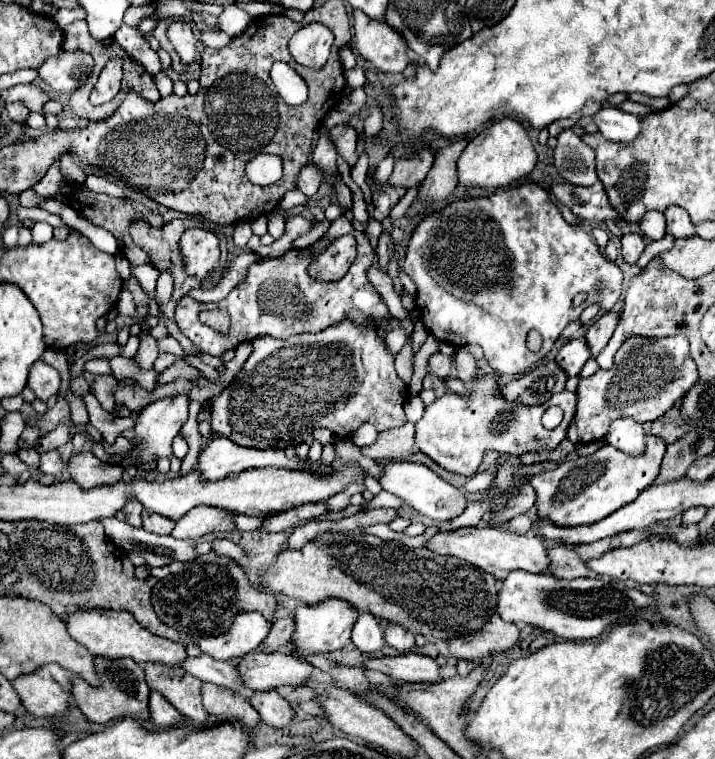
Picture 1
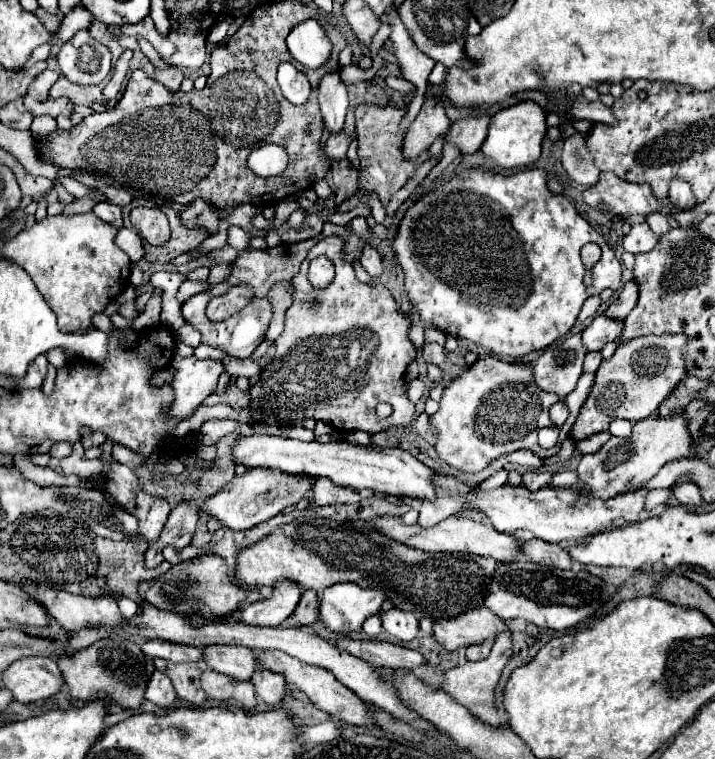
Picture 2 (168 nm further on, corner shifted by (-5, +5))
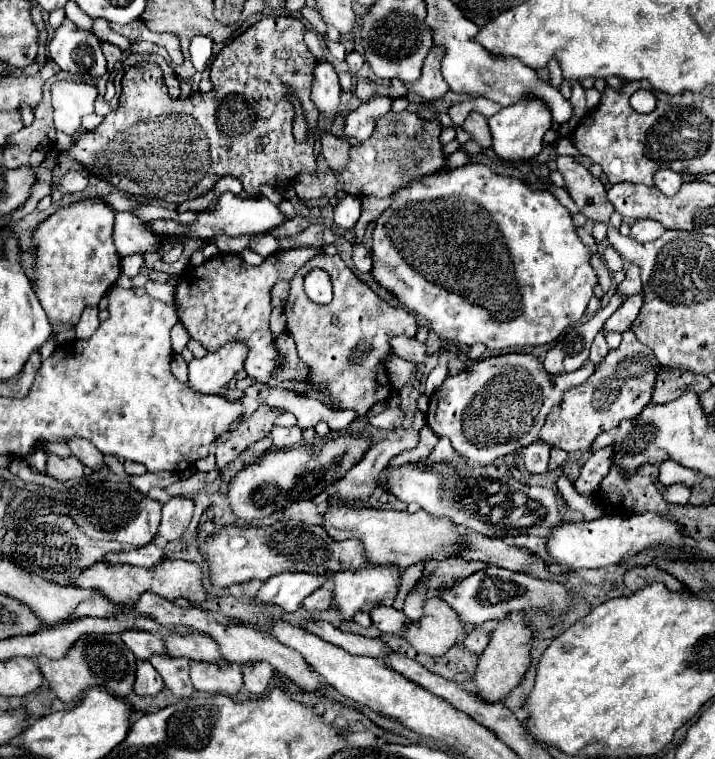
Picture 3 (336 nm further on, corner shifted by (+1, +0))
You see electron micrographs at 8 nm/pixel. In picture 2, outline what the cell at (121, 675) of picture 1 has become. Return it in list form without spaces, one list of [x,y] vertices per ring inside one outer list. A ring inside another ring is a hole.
[[[99,639],[73,655],[57,657],[57,665],[61,667],[63,681],[75,699],[91,701],[95,697],[109,697],[127,709],[137,709],[141,705],[149,675],[155,671],[153,659],[147,657],[137,643],[127,639]]]

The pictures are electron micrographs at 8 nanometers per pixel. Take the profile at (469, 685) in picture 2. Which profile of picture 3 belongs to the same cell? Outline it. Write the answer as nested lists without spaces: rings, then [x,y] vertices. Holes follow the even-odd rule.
[[[511,614],[505,620],[499,622],[497,630],[491,634],[491,640],[485,648],[485,652],[479,656],[479,664],[475,668],[473,686],[475,696],[487,702],[501,702],[513,688],[519,684],[519,678],[529,668],[529,650],[531,650],[531,630],[525,626],[523,614]]]

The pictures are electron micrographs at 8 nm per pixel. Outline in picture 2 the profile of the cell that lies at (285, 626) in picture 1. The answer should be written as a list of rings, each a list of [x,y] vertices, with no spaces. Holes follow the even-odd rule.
[[[305,589],[303,597],[293,613],[293,619],[301,625],[313,625],[319,619],[319,593],[317,591]]]

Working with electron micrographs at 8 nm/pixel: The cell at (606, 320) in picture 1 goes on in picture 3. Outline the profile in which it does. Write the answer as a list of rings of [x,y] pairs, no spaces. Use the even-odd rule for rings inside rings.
[[[629,264],[625,280],[617,286],[617,294],[623,296],[623,300],[641,294],[641,278],[639,278],[639,268],[635,264]]]

